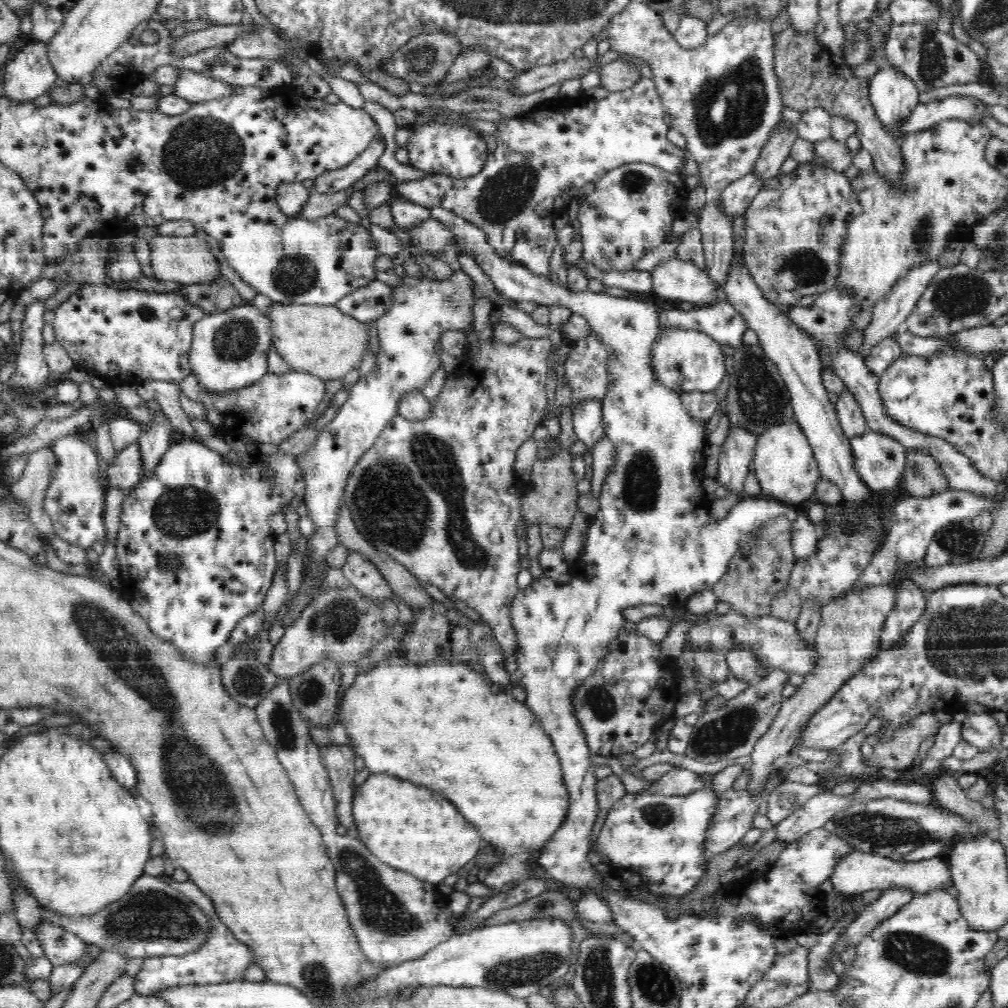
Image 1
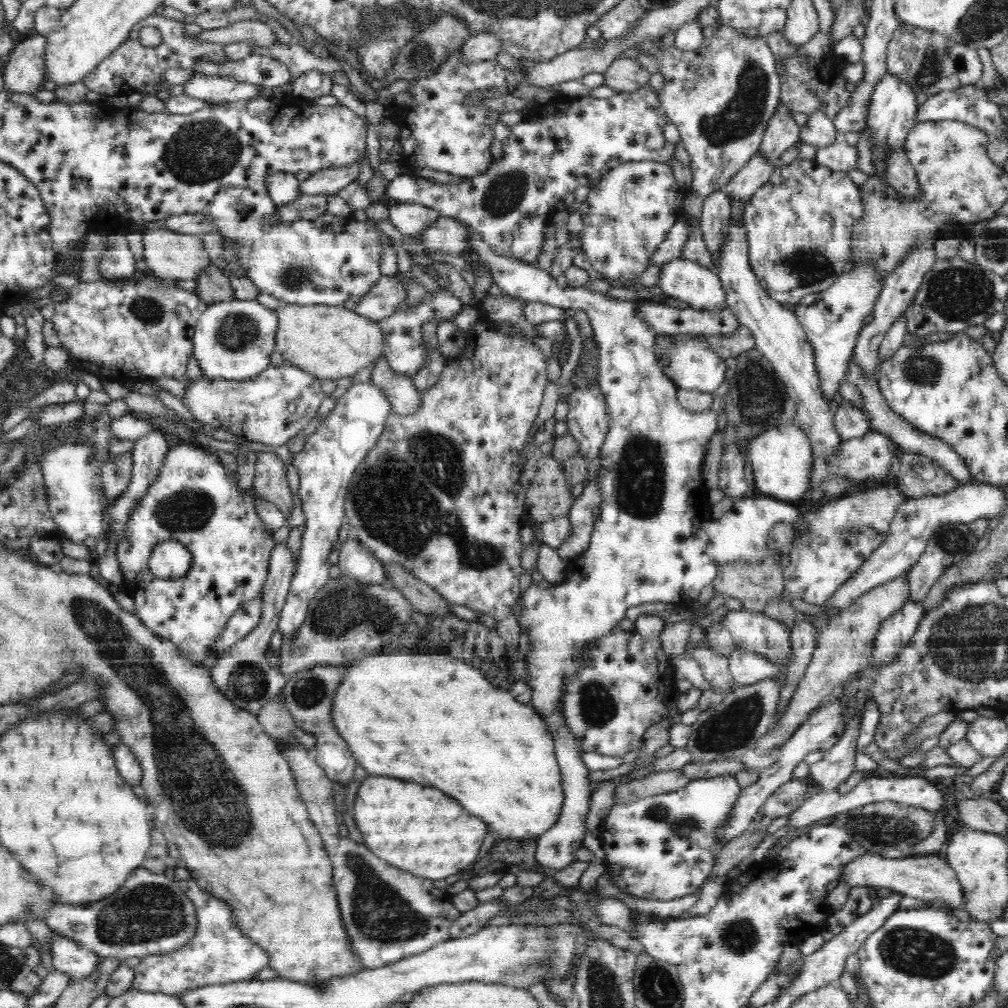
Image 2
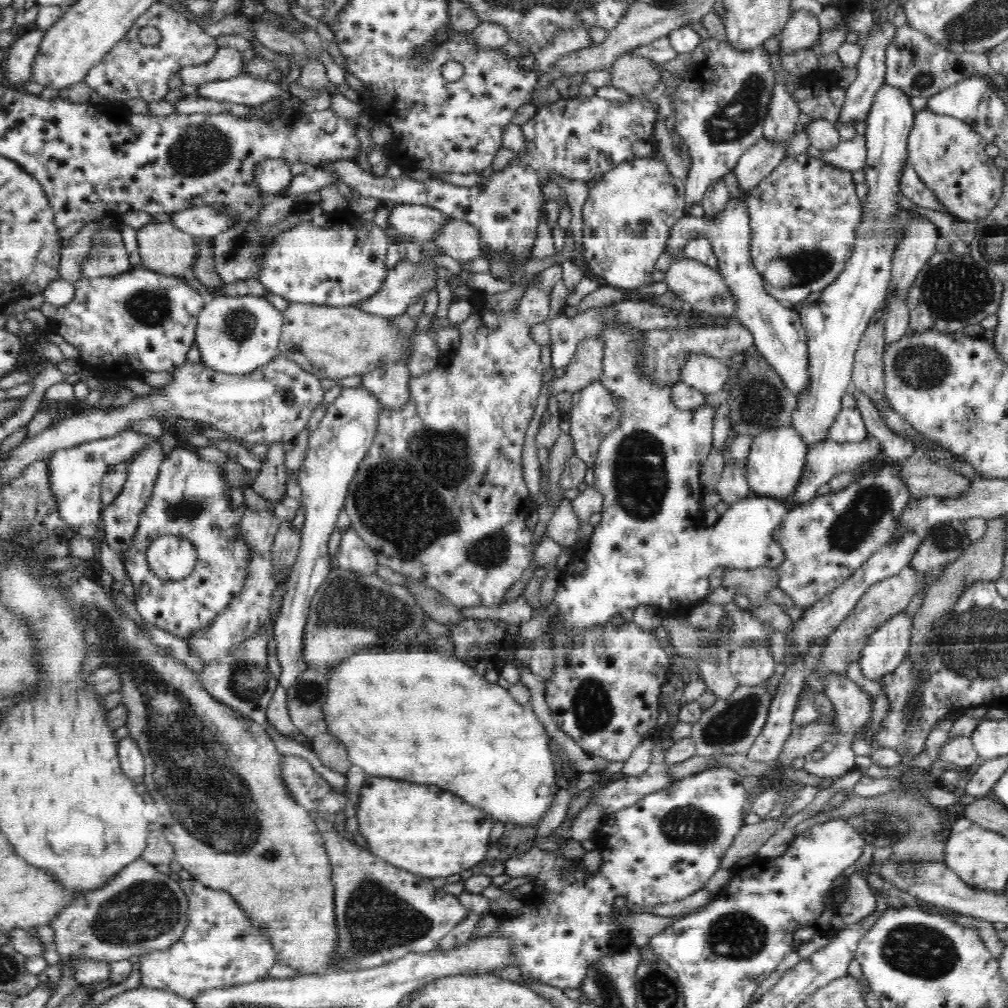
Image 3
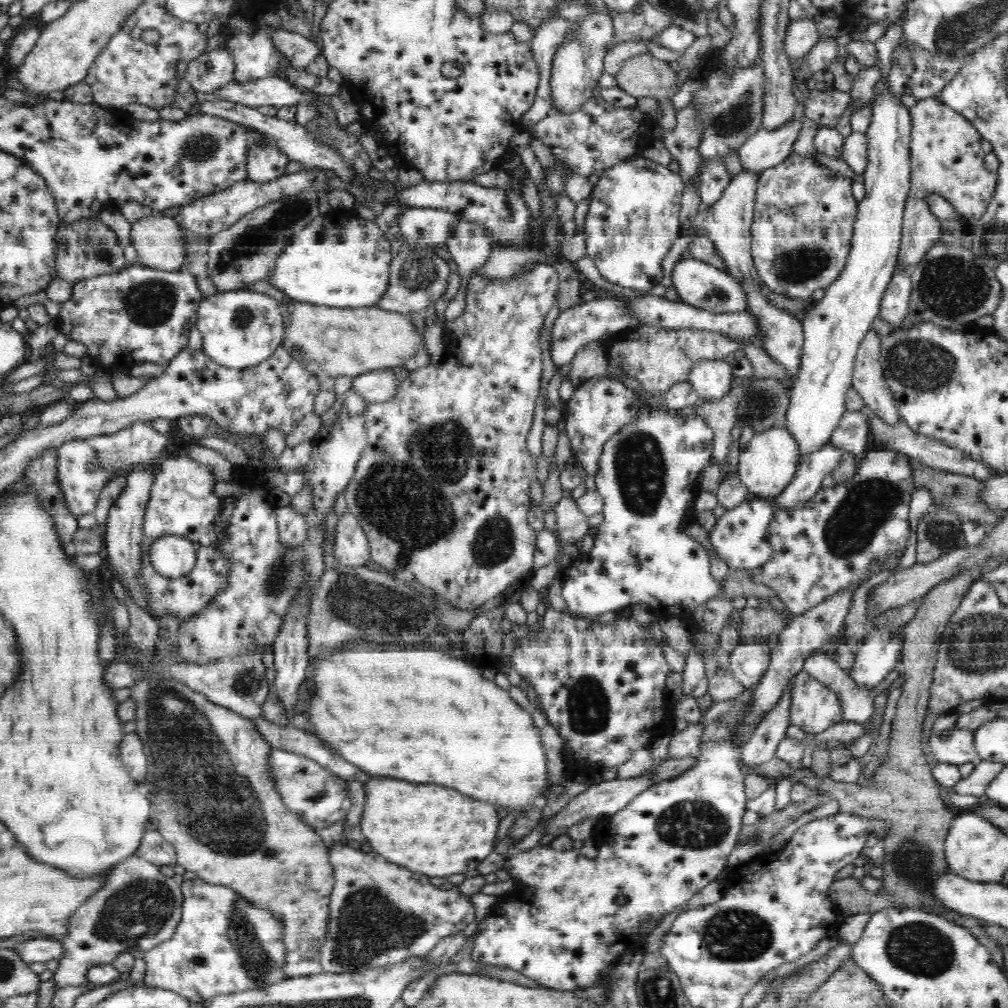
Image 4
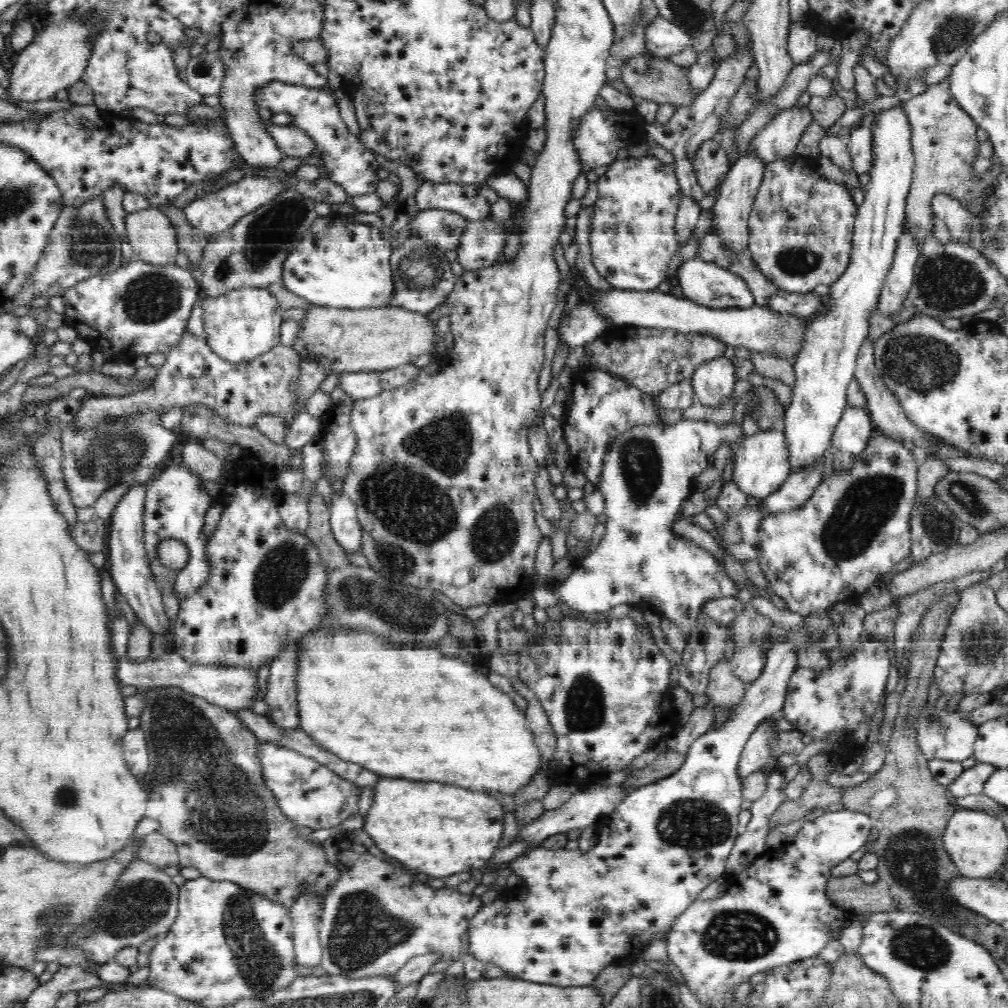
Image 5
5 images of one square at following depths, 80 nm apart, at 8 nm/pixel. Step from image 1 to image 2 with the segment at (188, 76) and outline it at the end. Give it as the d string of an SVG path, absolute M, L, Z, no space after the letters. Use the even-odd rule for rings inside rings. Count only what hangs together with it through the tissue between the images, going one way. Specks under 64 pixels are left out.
M204 74L193 75L193 78L184 84L184 87L184 94L190 98L210 103L256 99L263 90L266 90L260 86L239 82L232 78Z

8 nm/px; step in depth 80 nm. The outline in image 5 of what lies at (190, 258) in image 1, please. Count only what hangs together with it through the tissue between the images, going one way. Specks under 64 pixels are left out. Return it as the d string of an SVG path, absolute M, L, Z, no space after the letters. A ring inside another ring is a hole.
M142 209L125 218L126 241L133 248L134 258L152 265L174 265L179 260L179 239L175 225L162 210Z

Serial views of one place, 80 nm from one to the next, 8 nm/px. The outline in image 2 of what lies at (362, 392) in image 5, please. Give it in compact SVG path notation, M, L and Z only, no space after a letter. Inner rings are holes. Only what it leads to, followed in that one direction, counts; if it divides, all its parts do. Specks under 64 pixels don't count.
M384 356L375 362L369 381L374 382L380 390L383 390L390 399L391 410L396 414L412 414L420 404L421 394L412 383L412 379L396 376L396 373L389 368Z

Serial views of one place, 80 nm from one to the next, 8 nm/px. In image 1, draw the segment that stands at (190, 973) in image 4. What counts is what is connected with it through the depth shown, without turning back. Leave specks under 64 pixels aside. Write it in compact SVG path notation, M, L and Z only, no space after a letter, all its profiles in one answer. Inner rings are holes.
M190 880L185 882L173 881L172 886L187 896L196 906L202 907L204 913L212 921L212 934L200 950L185 954L183 957L145 958L140 971L135 976L135 992L139 995L152 996L161 987L184 986L186 984L202 986L240 980L241 972L248 970L248 966L253 965L252 952L249 952L244 944L240 944L240 941L232 936L228 928L221 924L220 917L216 916L216 909L213 908L212 901L195 882Z

